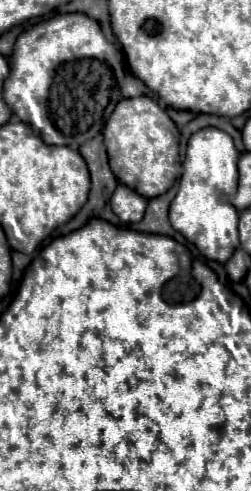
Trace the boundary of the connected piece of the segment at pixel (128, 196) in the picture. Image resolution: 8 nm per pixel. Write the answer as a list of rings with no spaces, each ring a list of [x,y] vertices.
[[[118,184],[118,188],[112,194],[110,206],[114,210],[114,214],[124,222],[124,224],[132,224],[132,222],[140,222],[144,212],[146,212],[146,204],[148,200],[140,194],[136,194],[132,188]]]

